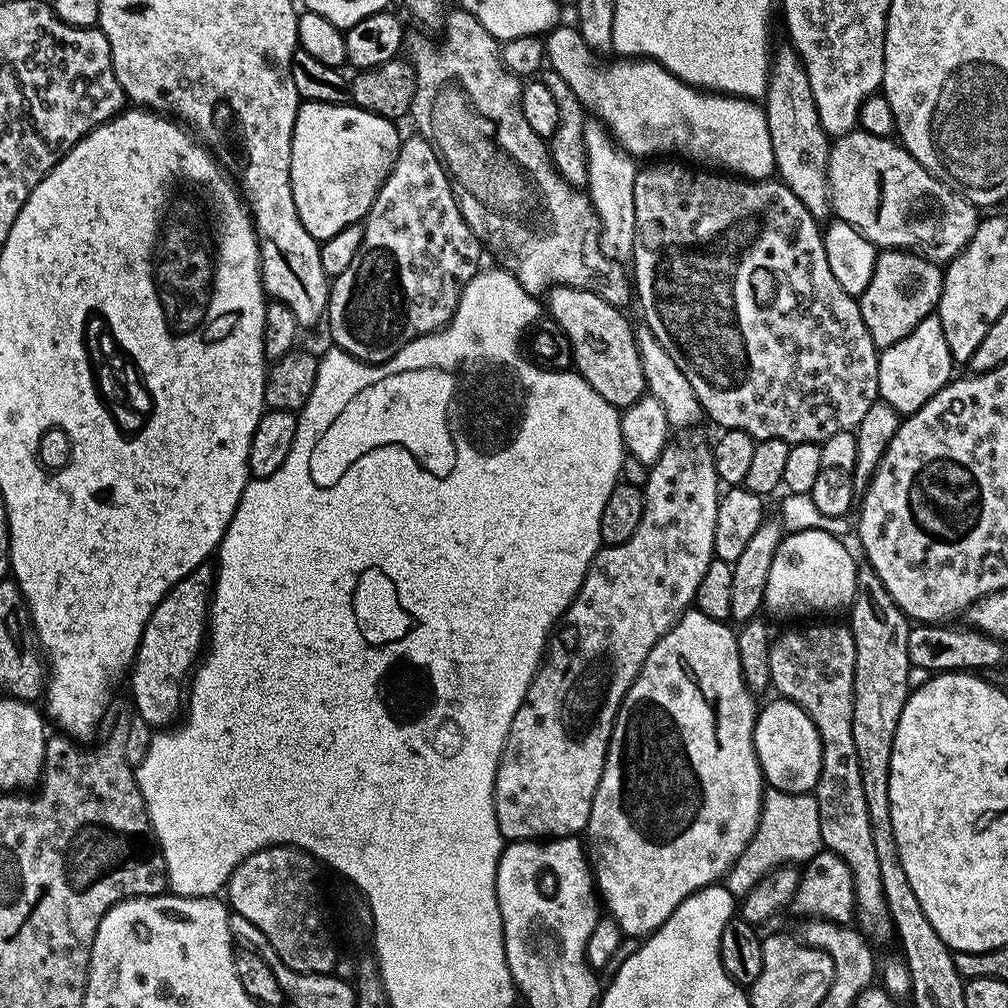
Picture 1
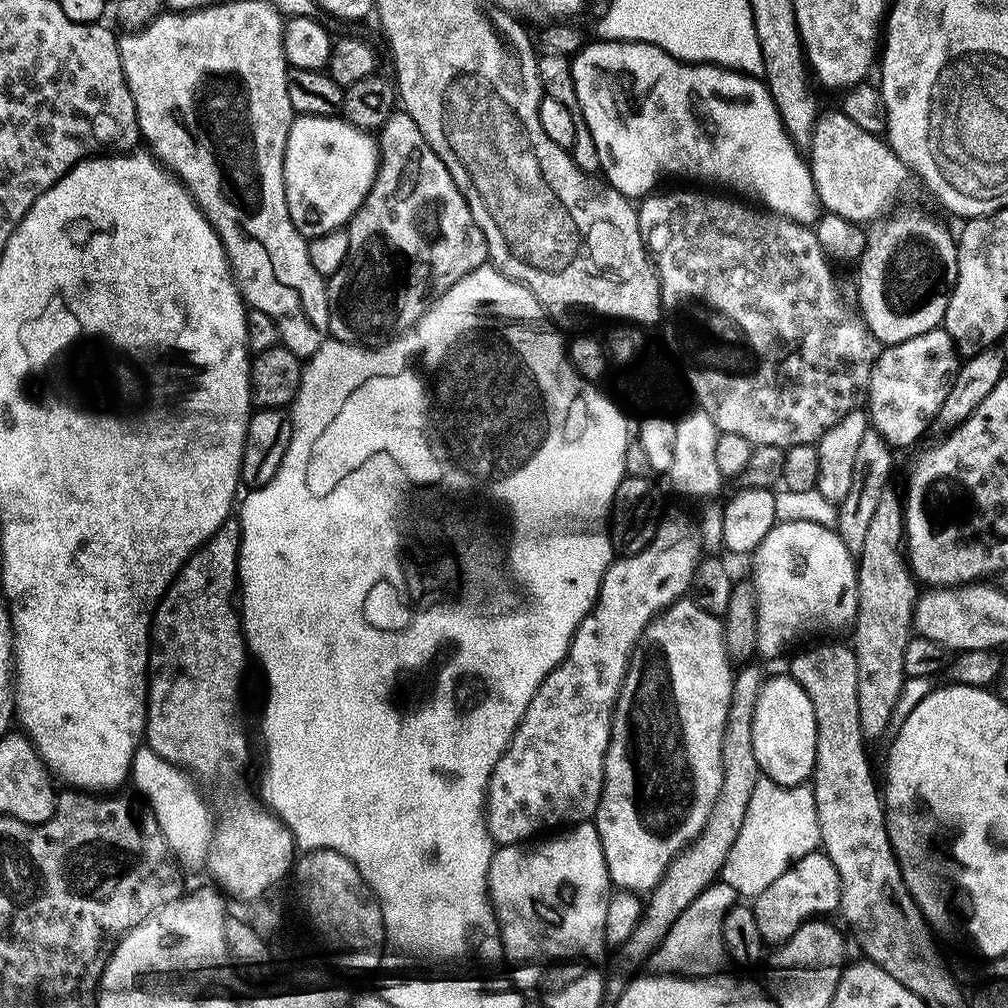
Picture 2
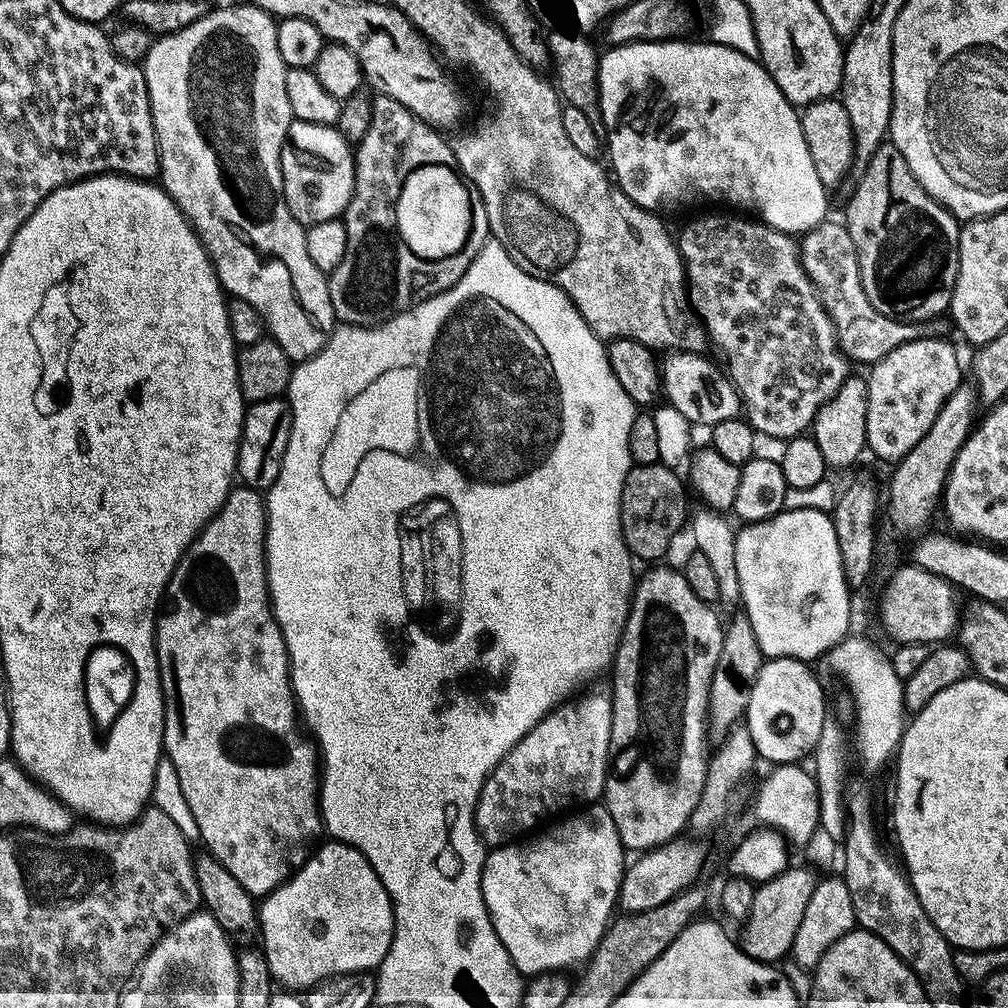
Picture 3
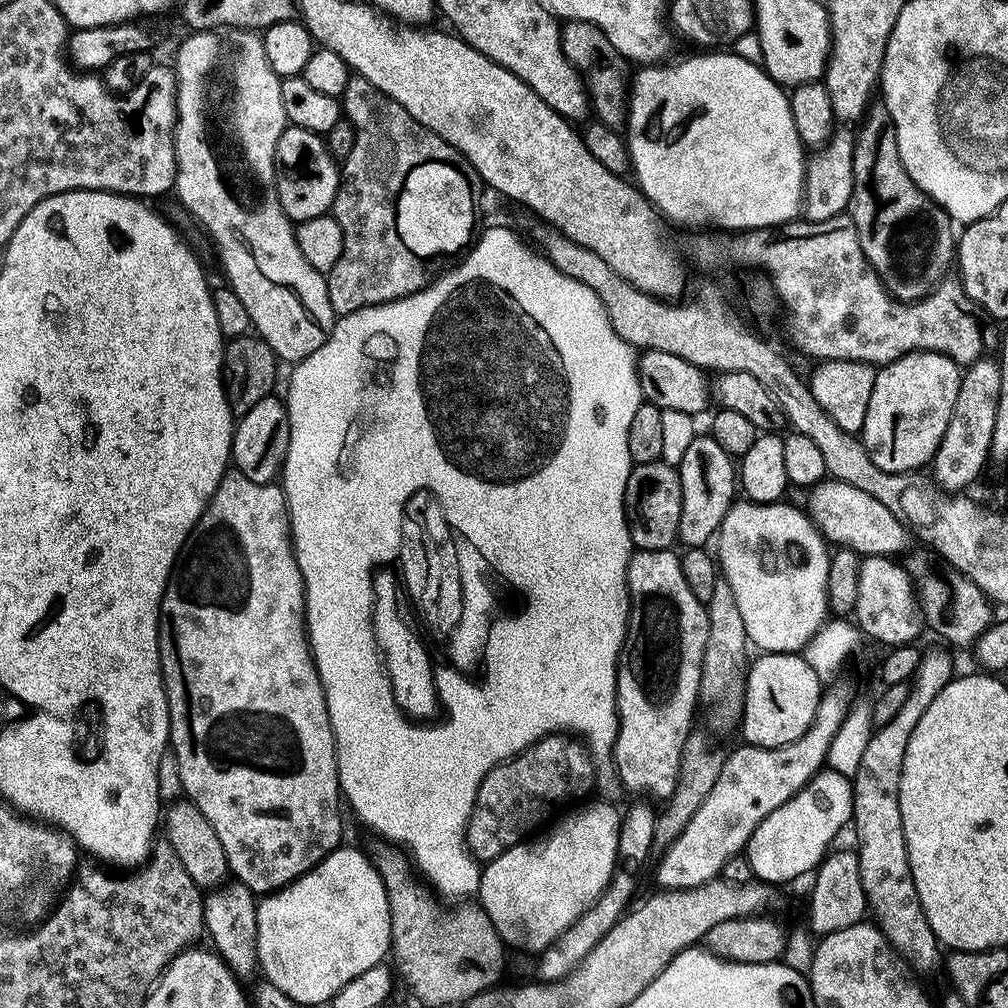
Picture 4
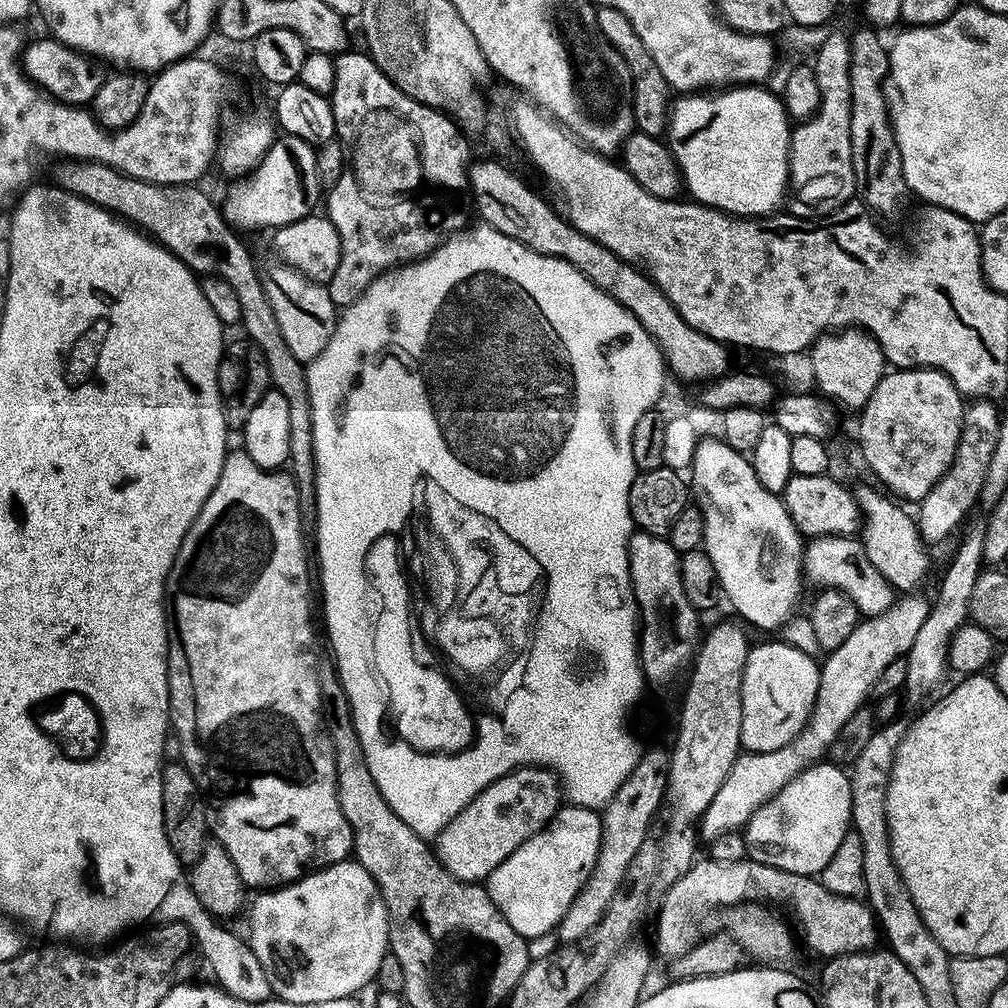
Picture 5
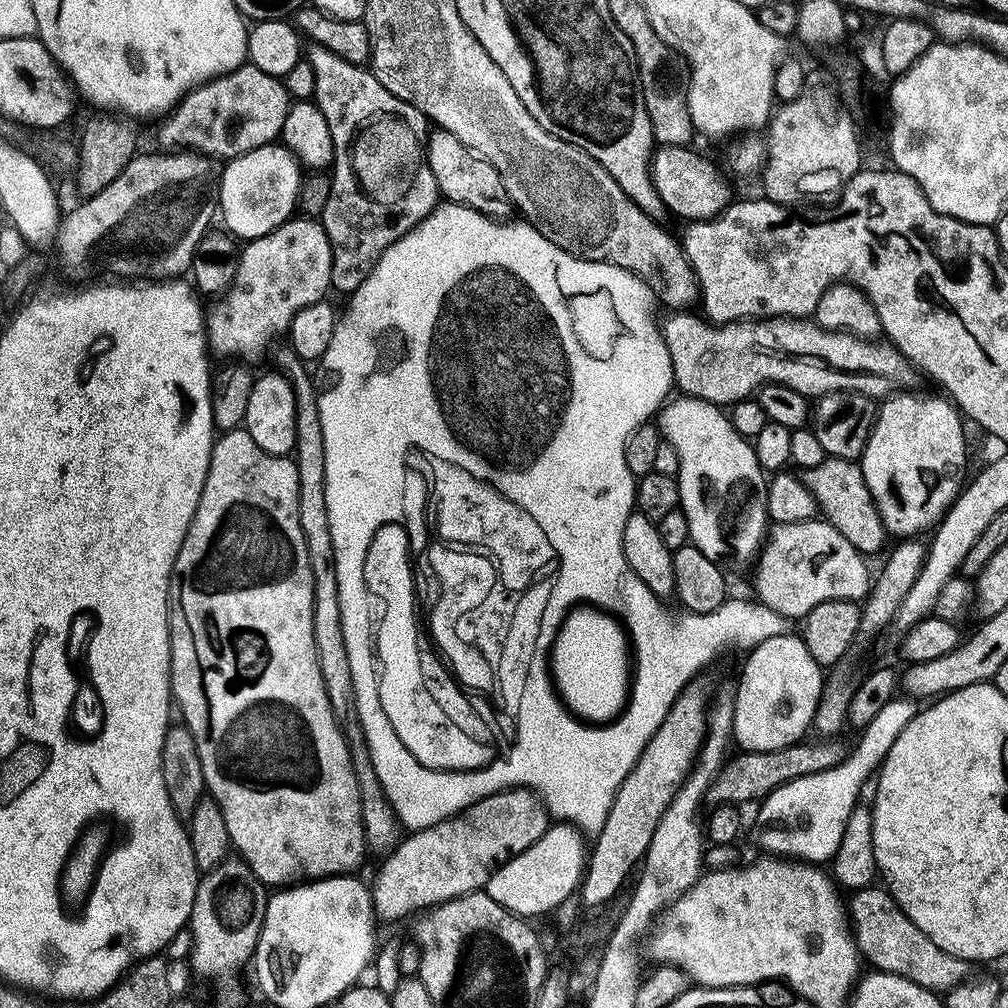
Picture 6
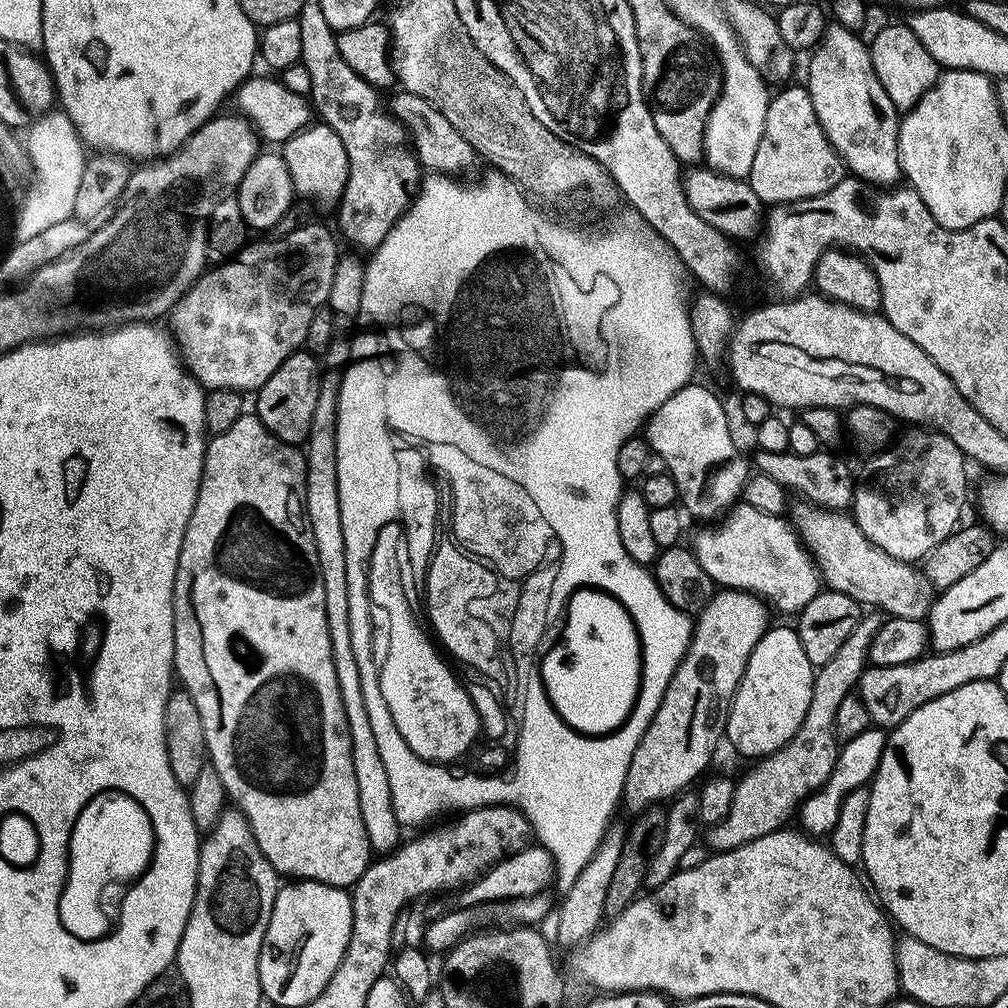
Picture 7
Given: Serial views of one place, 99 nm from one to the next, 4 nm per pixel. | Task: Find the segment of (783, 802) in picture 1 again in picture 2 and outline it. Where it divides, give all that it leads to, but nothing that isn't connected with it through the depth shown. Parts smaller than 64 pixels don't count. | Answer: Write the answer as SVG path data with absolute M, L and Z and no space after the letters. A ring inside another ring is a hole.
M761 776L754 786L738 838L726 856L719 879L721 883L732 886L737 895L755 898L794 862L817 851L821 845L820 838L817 802L812 788L806 784L784 787Z

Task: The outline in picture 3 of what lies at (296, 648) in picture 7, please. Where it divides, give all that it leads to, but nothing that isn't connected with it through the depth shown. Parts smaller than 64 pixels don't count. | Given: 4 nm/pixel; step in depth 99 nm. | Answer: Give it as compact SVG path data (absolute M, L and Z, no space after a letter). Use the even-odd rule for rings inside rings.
M233 487L211 522L193 538L192 545L180 555L180 561L168 580L166 603L156 617L156 657L160 667L160 685L164 691L163 755L167 763L174 766L182 798L186 798L186 806L190 806L190 814L194 814L199 839L204 839L204 844L208 847L205 849L256 898L267 896L280 887L297 868L301 868L317 843L316 835L321 835L322 832L318 803L318 760L314 755L313 741L305 735L298 723L296 698L292 694L292 675L288 672L286 642L282 638L278 622L272 617L272 601L268 598L268 569L264 555L264 531L267 529L268 510L265 497L255 488Z

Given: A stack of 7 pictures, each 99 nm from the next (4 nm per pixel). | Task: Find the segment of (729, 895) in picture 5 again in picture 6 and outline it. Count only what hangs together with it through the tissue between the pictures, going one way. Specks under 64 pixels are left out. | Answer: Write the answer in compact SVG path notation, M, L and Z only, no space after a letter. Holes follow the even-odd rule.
M857 888L851 896L852 901L847 901L846 911L850 917L852 935L861 957L867 963L869 960L875 971L898 974L937 994L946 994L969 979L969 961L946 954L946 950L934 946L934 942L930 942L930 938L926 938L926 934L922 934L922 930L918 930L918 926L914 926L914 922L910 922L910 918L906 918L906 914L892 901L887 888Z

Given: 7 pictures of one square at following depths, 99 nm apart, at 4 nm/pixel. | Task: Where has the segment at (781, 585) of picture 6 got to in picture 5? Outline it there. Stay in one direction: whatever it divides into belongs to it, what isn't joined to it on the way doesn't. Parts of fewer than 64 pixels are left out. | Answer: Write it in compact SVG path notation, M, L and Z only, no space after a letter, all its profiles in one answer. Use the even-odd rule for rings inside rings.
M814 536L804 544L802 576L805 581L817 584L817 589L838 588L845 592L858 606L861 617L877 616L892 605L894 589L874 568L866 556L866 550L859 539L852 536Z

